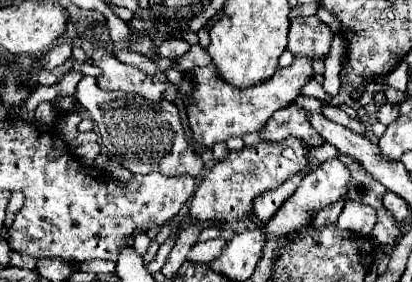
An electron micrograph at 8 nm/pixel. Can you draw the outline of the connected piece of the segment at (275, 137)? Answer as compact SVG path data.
M294 103L288 105L288 107L284 107L284 109L280 109L280 111L276 111L276 113L268 119L266 127L260 131L260 139L264 139L264 141L282 141L282 139L286 139L288 135L292 135L292 137L302 139L304 143L310 143L312 147L322 145L324 141L322 141L322 137L310 127L310 123L308 123L308 119L306 119L306 113L308 113L308 111L298 109Z

